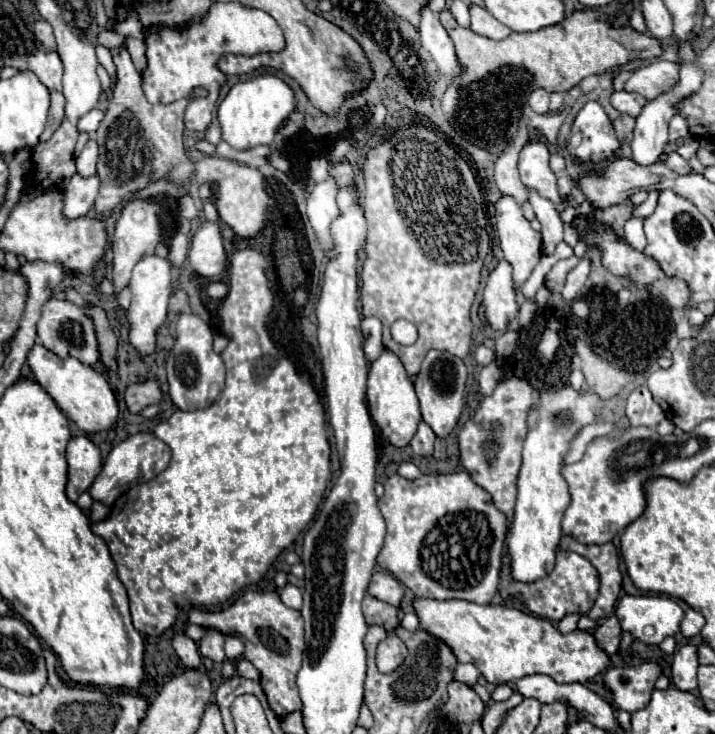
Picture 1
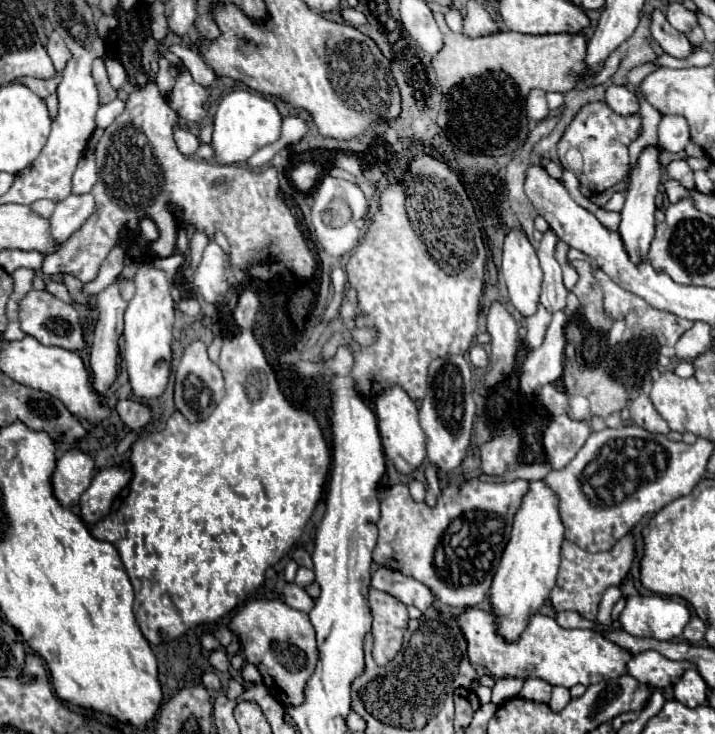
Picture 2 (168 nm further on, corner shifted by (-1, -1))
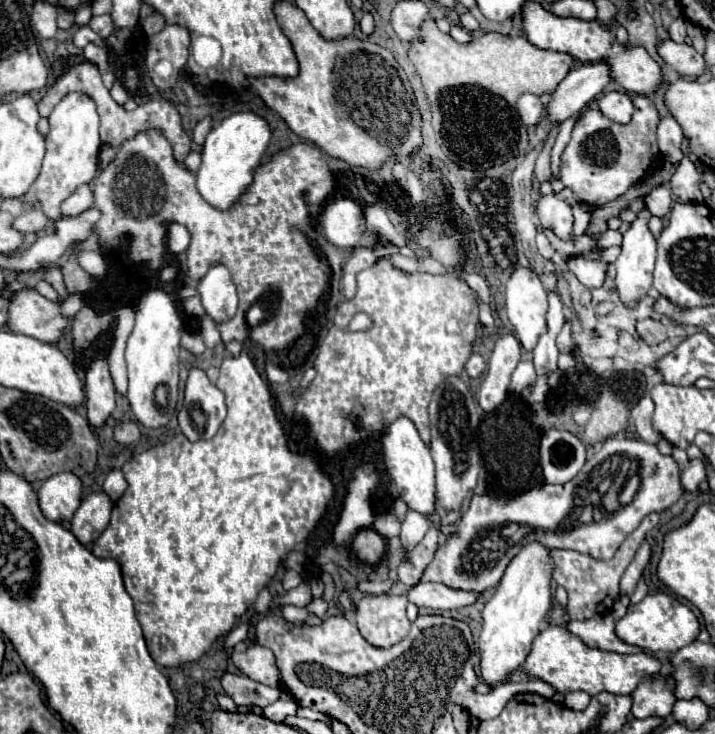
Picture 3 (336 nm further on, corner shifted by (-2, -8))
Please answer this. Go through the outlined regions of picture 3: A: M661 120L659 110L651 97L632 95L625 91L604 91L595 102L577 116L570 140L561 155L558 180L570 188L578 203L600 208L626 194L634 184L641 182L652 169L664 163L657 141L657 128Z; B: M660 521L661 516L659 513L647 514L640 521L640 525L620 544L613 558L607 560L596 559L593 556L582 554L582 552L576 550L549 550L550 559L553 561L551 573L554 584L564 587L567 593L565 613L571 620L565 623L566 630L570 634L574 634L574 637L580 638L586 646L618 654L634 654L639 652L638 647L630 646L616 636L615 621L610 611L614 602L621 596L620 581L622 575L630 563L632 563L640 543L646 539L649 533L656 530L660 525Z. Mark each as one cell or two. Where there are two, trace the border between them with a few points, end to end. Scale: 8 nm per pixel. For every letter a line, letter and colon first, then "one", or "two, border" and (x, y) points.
A: two, border (632, 96), (633, 112), (630, 119), (625, 123), (614, 121), (603, 115), (595, 104)
B: two, border (609, 613), (597, 614), (585, 619), (571, 620)

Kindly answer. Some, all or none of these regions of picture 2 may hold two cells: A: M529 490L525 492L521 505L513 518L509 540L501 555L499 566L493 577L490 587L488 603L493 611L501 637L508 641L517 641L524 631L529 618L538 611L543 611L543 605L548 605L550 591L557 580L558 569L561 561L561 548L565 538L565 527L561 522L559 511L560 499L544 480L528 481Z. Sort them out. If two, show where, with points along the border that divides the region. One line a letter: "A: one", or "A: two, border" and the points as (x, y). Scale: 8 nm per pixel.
A: one

